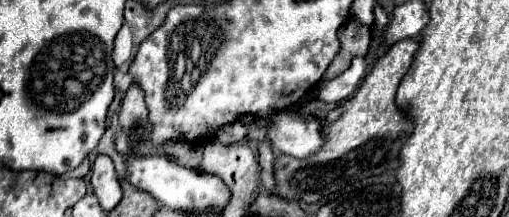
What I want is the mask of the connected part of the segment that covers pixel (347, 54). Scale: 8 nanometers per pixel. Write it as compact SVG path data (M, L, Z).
M351 17L351 19L339 29L339 41L341 41L341 49L339 49L337 57L333 59L333 63L329 65L323 81L341 75L345 69L349 69L353 57L363 57L363 55L367 53L369 41L371 41L369 27L357 23L357 19Z

